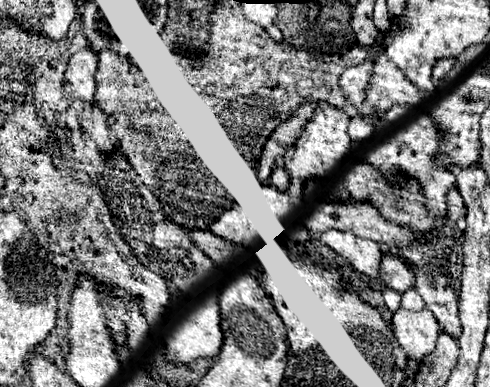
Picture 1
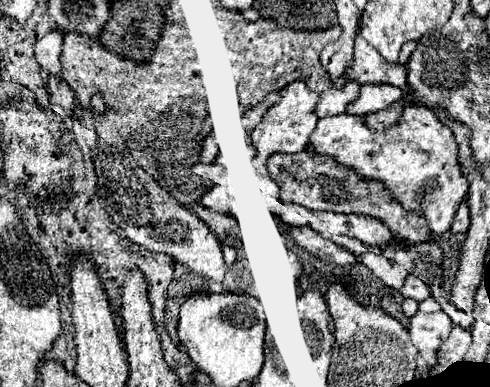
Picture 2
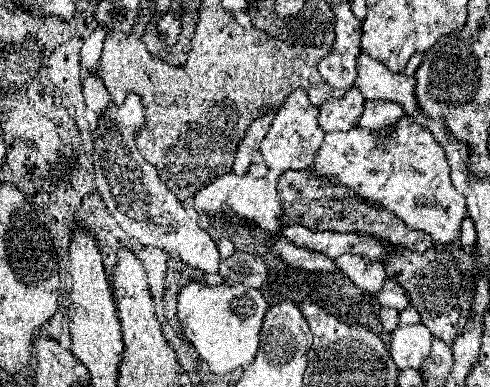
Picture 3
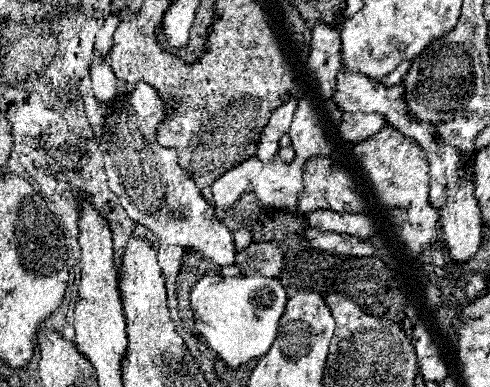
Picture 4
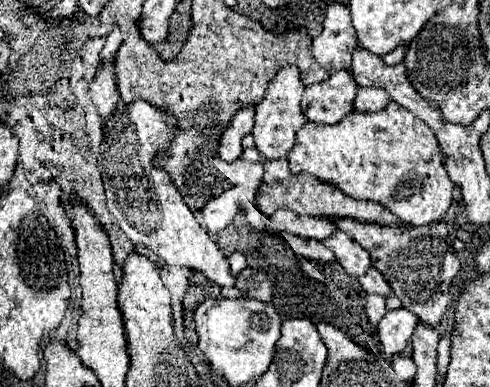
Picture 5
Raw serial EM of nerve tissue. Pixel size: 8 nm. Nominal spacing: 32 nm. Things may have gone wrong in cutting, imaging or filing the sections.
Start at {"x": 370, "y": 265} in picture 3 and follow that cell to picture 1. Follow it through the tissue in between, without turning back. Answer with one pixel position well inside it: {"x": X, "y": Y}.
{"x": 364, "y": 257}

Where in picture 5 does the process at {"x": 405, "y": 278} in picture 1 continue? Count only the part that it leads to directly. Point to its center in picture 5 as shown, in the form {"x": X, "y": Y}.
{"x": 373, "y": 282}

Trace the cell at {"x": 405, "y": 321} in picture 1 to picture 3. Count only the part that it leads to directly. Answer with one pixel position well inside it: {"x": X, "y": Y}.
{"x": 410, "y": 344}

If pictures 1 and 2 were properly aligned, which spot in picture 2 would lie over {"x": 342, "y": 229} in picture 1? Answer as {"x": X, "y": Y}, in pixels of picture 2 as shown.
{"x": 353, "y": 236}

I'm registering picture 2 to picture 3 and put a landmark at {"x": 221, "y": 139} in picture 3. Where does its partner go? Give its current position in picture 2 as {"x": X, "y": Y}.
{"x": 185, "y": 131}

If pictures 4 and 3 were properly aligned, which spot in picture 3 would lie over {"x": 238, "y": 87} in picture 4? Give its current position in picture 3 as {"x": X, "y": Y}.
{"x": 217, "y": 99}

